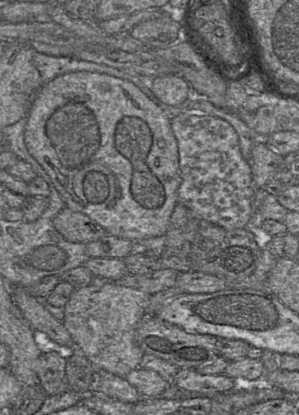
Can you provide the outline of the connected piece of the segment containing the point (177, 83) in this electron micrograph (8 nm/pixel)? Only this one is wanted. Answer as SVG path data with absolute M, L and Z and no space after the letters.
M163 75L153 78L151 92L156 101L168 107L180 107L191 96L190 84L180 75Z

